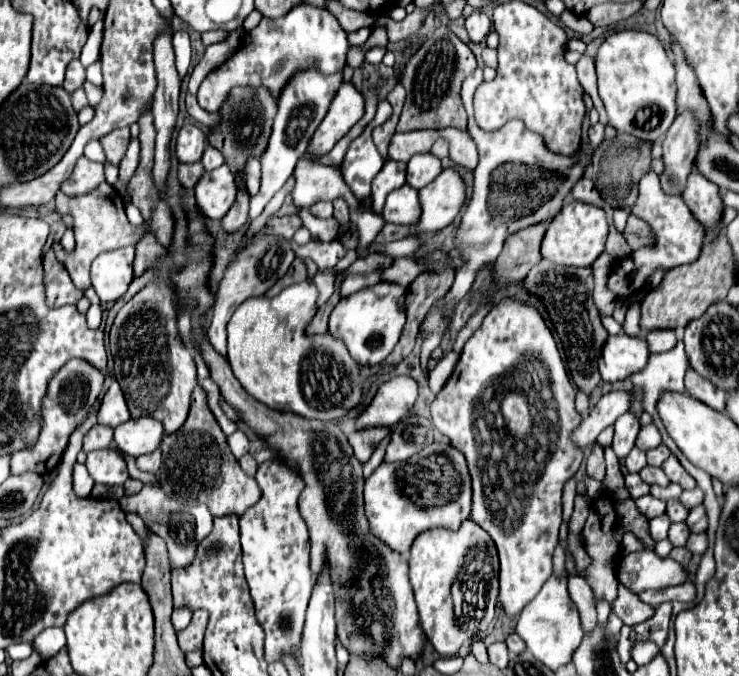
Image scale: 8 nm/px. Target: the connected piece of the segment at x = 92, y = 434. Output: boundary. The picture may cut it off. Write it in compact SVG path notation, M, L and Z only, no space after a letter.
M96 424L86 436L84 436L84 452L92 452L96 448L108 448L112 442L112 428Z

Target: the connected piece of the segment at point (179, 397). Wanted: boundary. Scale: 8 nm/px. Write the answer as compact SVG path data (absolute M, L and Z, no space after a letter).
M154 278L144 290L140 290L130 302L122 306L118 312L114 326L110 330L110 350L114 354L114 372L116 380L122 386L124 398L128 402L132 418L152 416L164 424L166 434L174 434L186 422L186 414L190 410L192 390L196 386L196 364L190 350L182 344L176 330L176 302L174 294L162 282L162 278Z

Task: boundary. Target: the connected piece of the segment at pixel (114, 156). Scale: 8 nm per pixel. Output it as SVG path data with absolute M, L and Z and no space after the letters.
M130 128L112 130L110 134L102 136L100 142L102 142L102 146L104 146L106 158L108 158L112 164L120 164L124 152L126 152L126 146L128 146L128 142L130 142Z

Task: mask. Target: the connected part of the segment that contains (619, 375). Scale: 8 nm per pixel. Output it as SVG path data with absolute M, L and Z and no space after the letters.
M626 334L608 336L598 358L598 372L604 382L626 380L646 366L648 356L648 344L642 338L632 338Z

